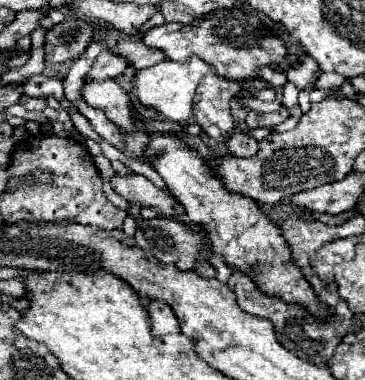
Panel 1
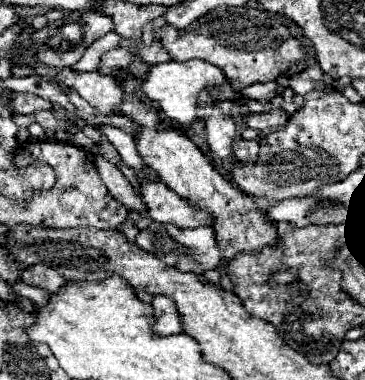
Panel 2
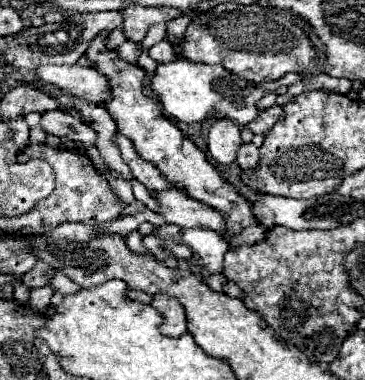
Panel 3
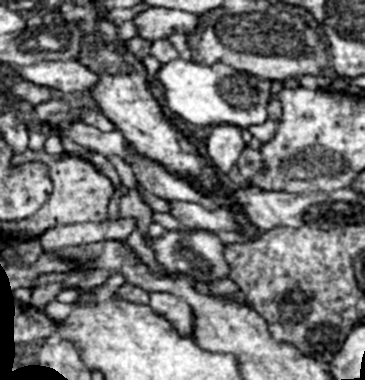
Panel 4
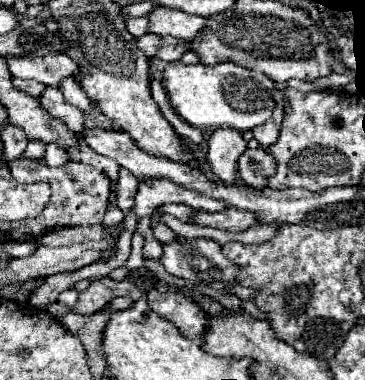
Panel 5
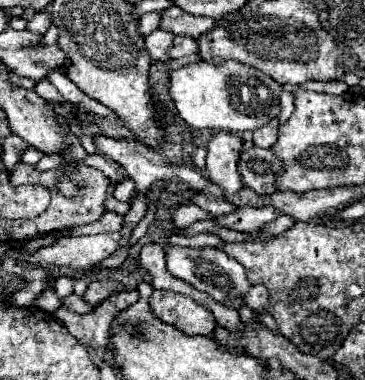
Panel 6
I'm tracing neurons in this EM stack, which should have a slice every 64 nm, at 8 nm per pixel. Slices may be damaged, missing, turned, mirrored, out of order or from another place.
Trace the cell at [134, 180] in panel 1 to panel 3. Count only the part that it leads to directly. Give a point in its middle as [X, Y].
[179, 210]

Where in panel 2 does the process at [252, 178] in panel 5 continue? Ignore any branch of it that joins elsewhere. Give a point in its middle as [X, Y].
[244, 149]

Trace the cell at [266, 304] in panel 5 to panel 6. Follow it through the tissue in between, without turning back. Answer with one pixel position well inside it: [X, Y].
[318, 279]

